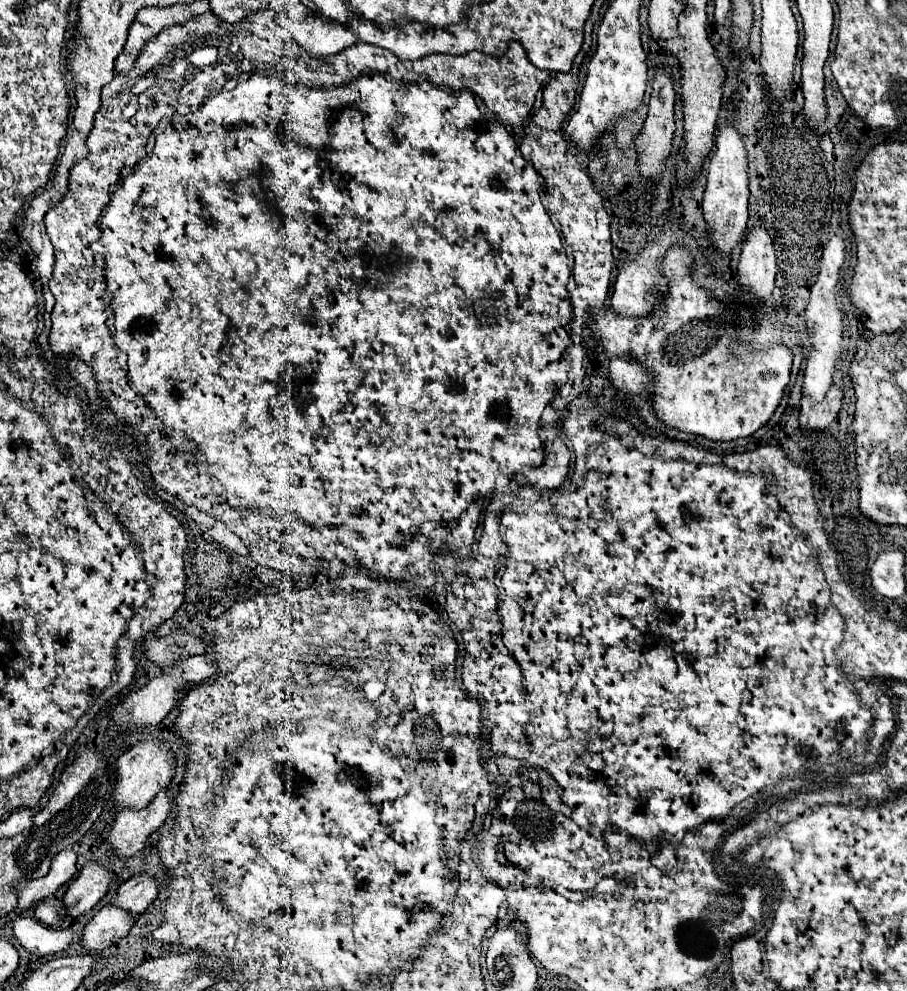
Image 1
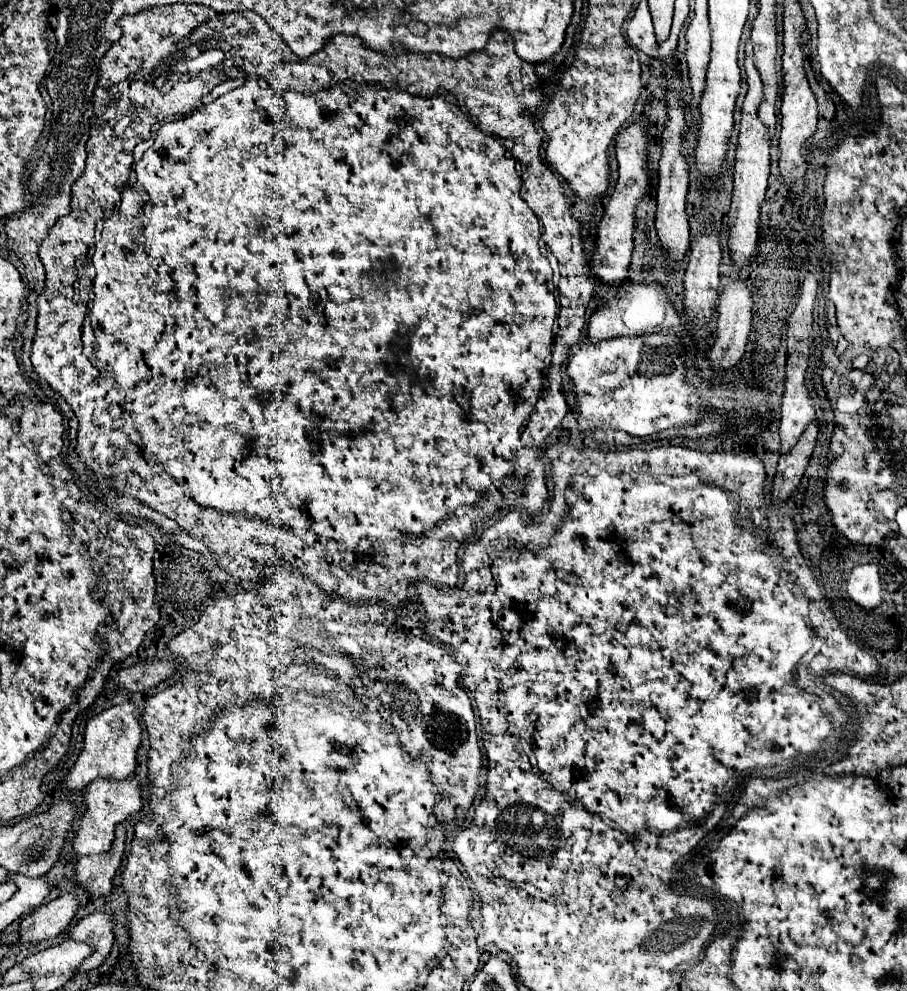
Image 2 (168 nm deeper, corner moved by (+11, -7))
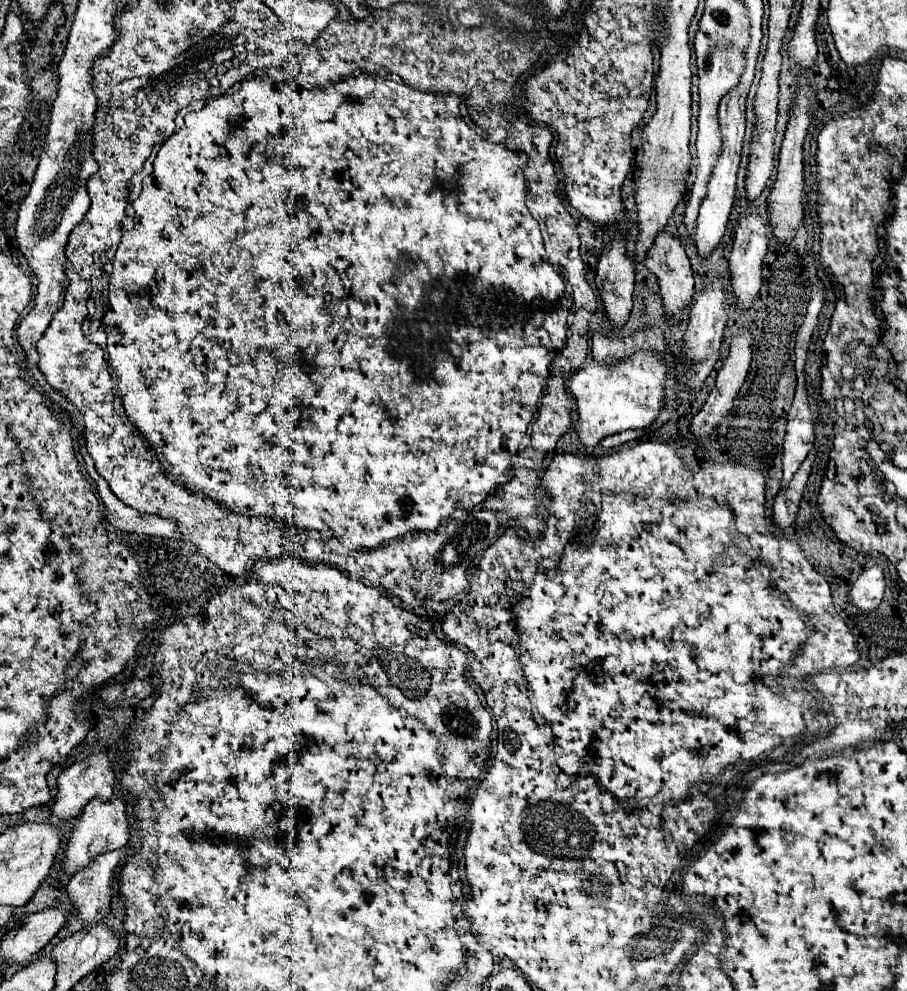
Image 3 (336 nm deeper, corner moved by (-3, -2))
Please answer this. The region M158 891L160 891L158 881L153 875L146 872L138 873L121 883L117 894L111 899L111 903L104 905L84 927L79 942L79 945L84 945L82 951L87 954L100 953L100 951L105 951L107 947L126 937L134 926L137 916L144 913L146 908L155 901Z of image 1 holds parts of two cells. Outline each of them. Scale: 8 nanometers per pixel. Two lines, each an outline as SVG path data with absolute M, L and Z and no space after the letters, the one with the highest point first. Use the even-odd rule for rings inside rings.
M146 872L138 873L119 885L117 894L111 902L140 916L155 901L158 891L160 887L153 875Z
M109 903L109 905L104 905L100 909L92 920L87 923L84 927L79 945L84 945L84 953L100 953L100 951L105 951L107 947L115 944L120 939L123 939L128 935L130 929L134 926L137 916L132 912L128 912L126 909L119 907L119 905Z

